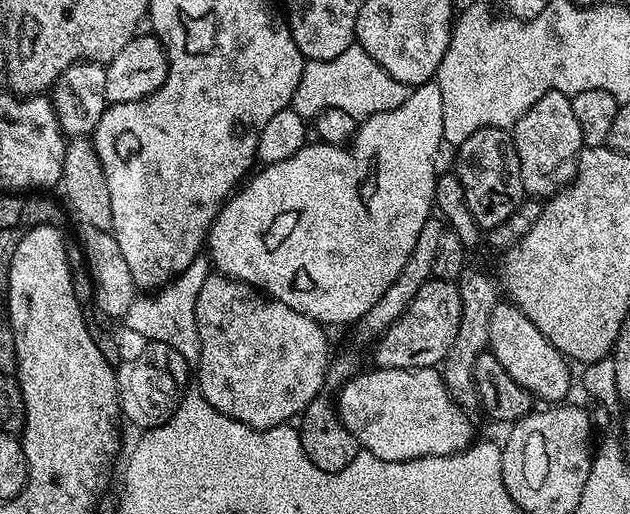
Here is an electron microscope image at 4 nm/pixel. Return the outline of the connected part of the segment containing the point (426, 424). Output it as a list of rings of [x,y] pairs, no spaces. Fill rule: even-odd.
[[[373,367],[372,372],[361,371],[359,374],[353,375],[351,380],[345,380],[342,387],[339,389],[338,395],[335,397],[334,403],[336,406],[336,413],[339,414],[341,422],[344,424],[346,430],[350,430],[350,434],[354,434],[357,445],[363,451],[374,454],[383,460],[390,462],[402,462],[403,460],[417,460],[423,456],[455,456],[457,452],[464,451],[473,443],[472,437],[472,420],[467,416],[465,409],[457,404],[452,399],[452,395],[448,393],[448,388],[444,385],[443,375],[435,367],[422,369],[398,369],[398,368],[377,368]]]

